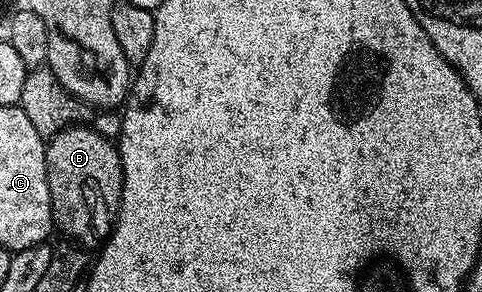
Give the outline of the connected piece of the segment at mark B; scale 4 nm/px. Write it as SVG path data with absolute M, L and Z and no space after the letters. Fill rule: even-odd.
M87 124L70 126L47 142L47 179L51 193L51 220L60 235L82 244L98 247L107 241L119 215L119 201L123 187L123 169L119 159L119 147L112 139L101 136Z

